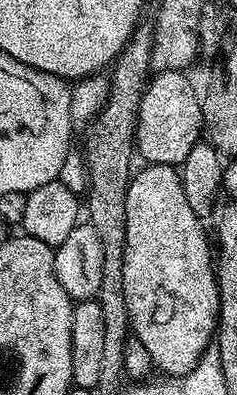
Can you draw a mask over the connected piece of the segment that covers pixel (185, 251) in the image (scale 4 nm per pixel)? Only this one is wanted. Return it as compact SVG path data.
M159 163L133 172L126 194L126 248L124 249L124 297L133 338L148 349L155 368L166 375L187 375L211 344L218 323L218 285L212 243L206 240L203 220L192 211L184 195L179 172Z

